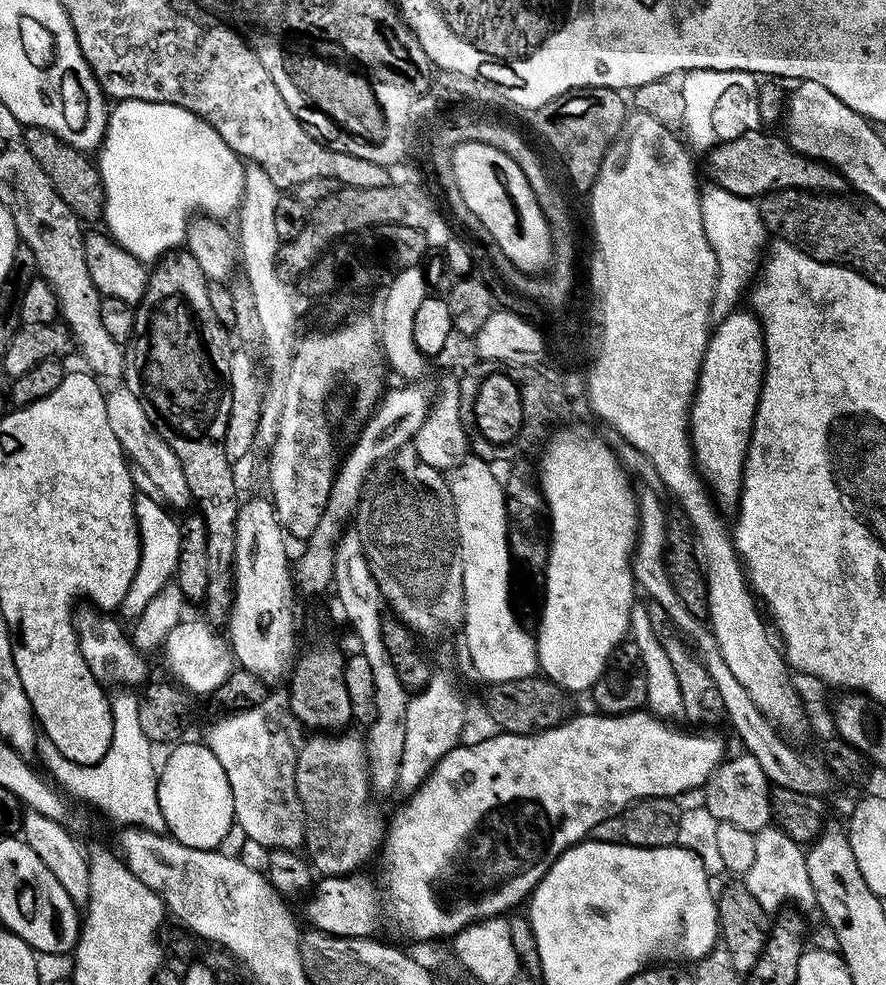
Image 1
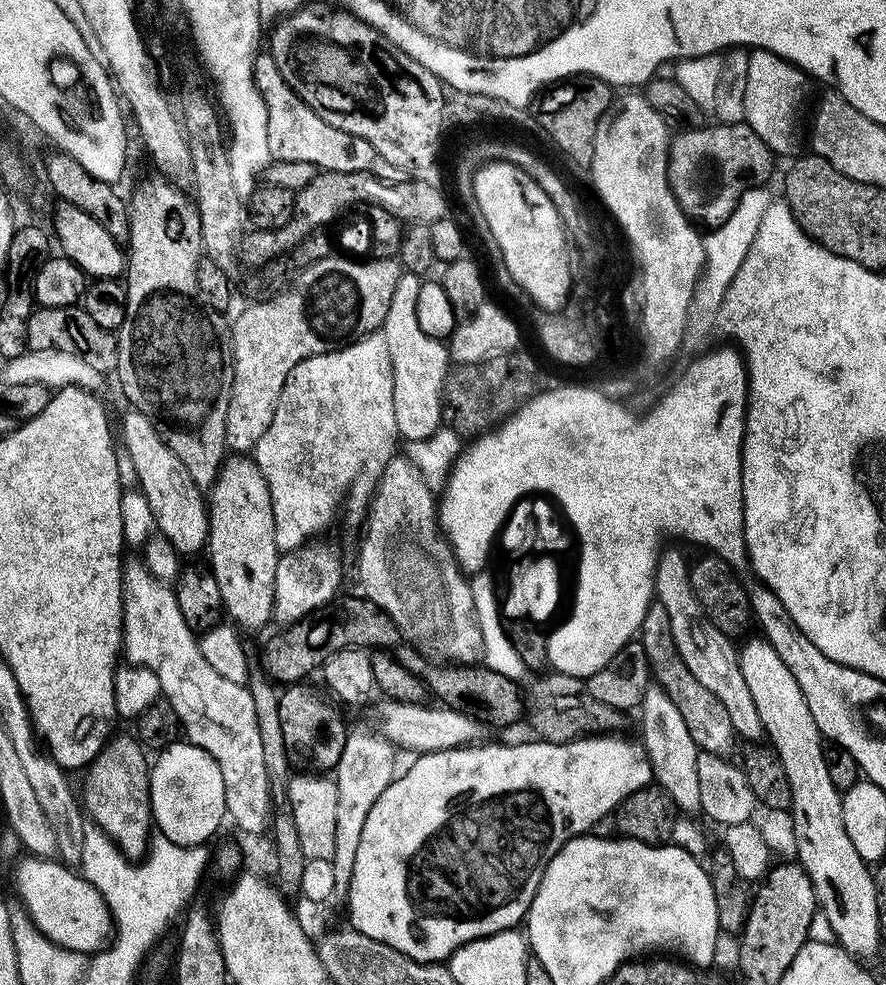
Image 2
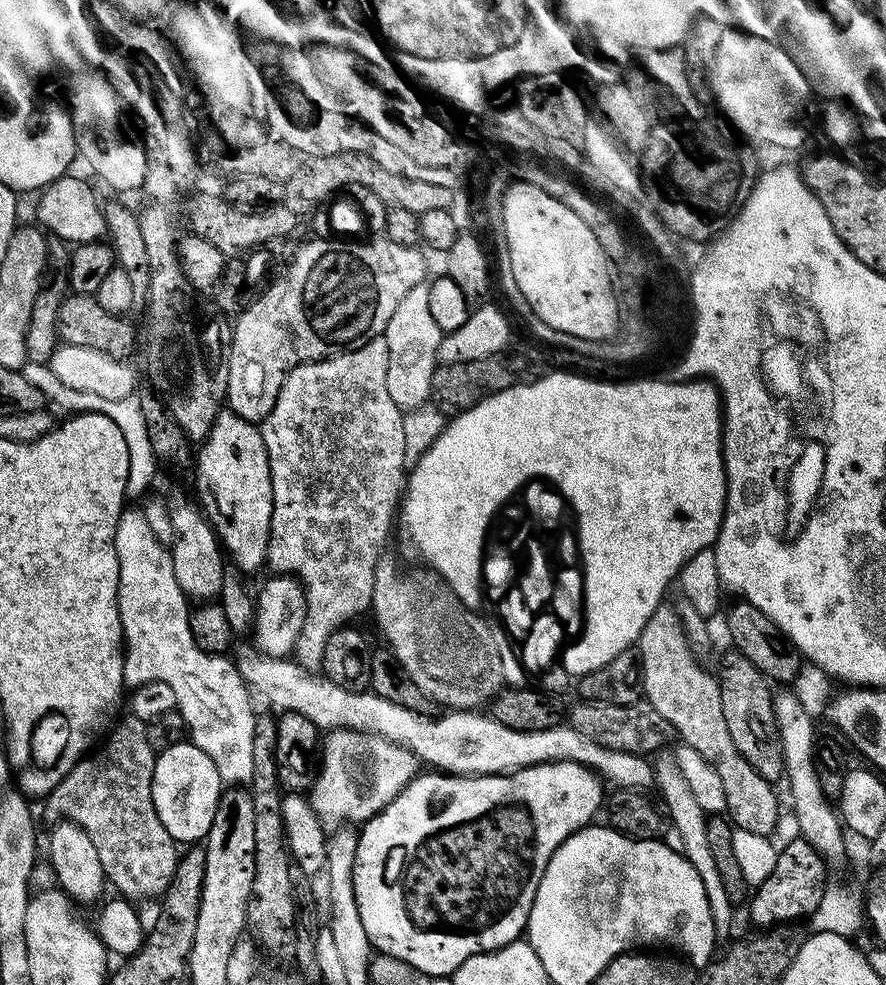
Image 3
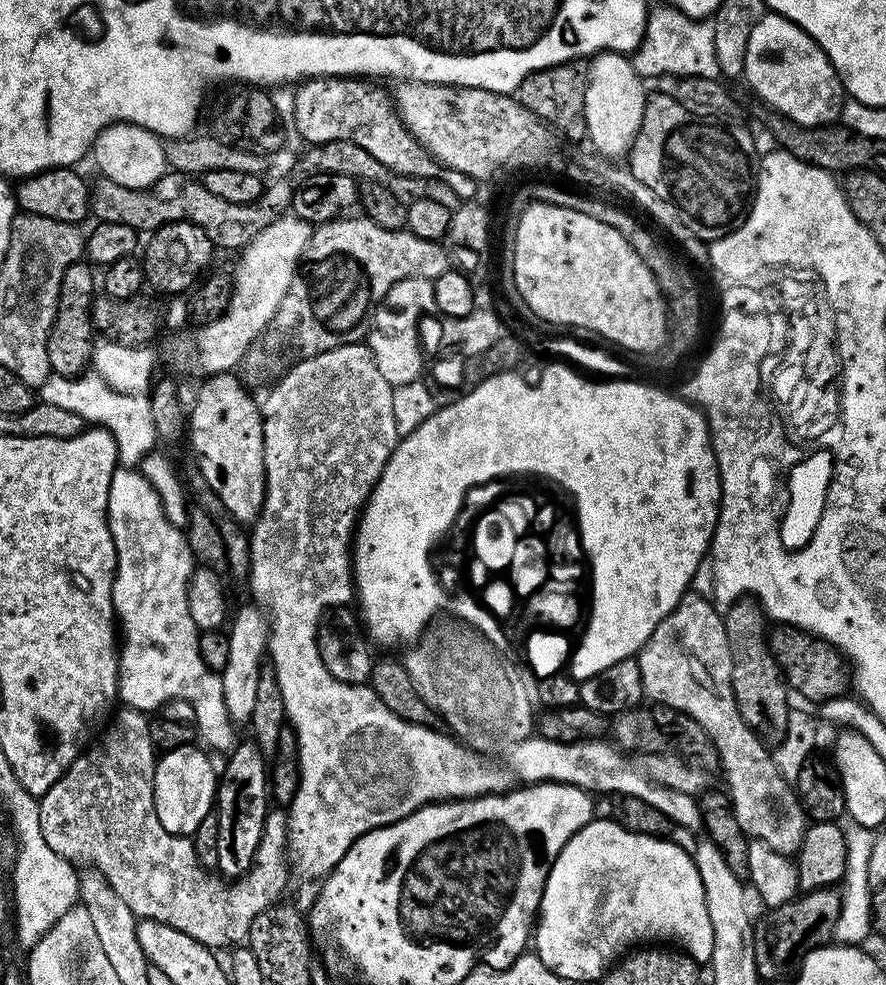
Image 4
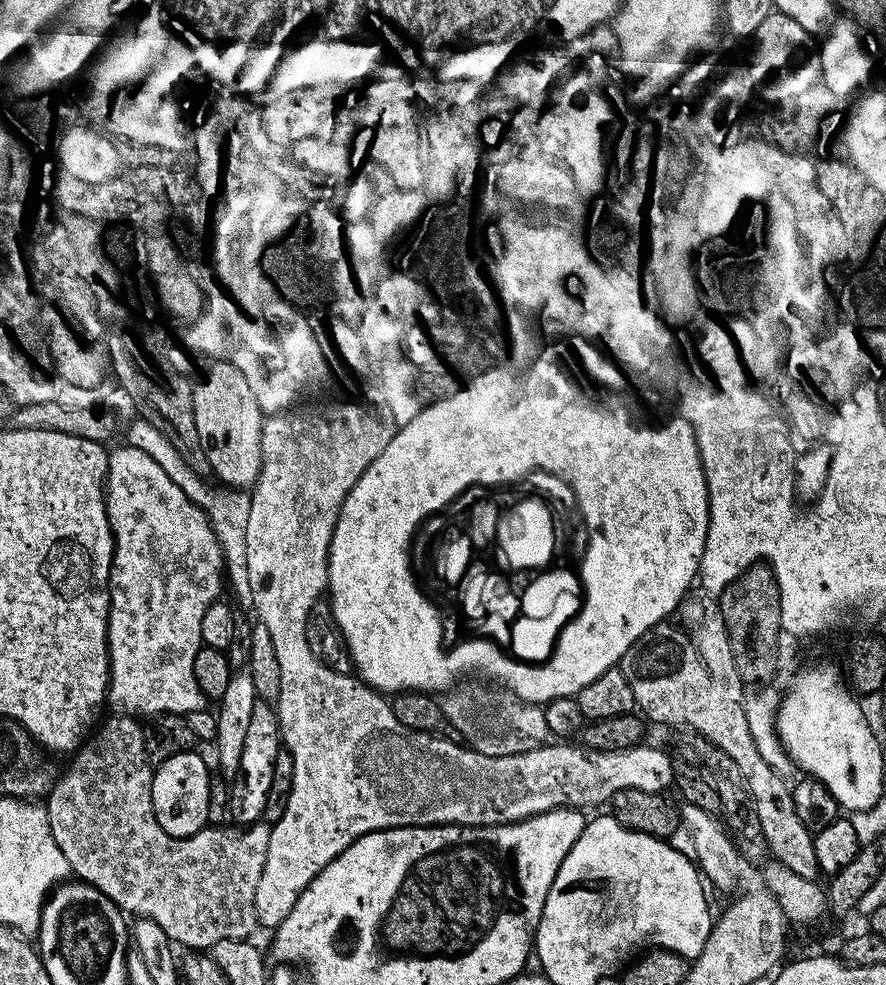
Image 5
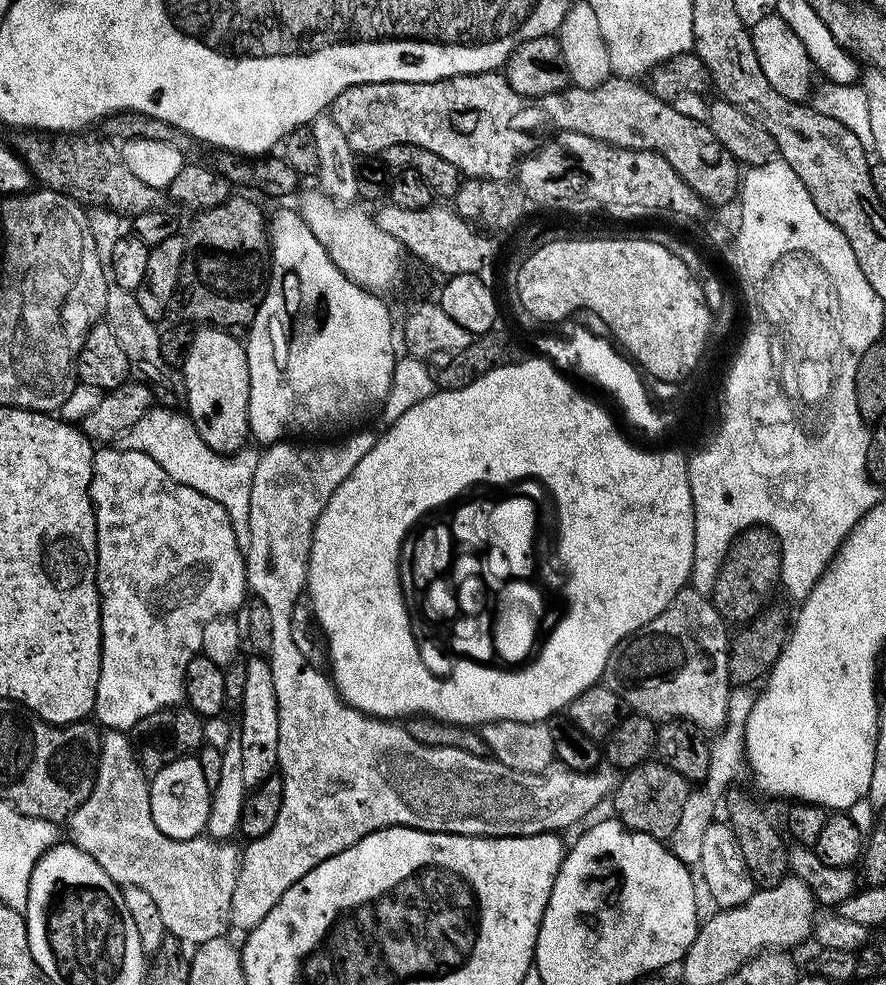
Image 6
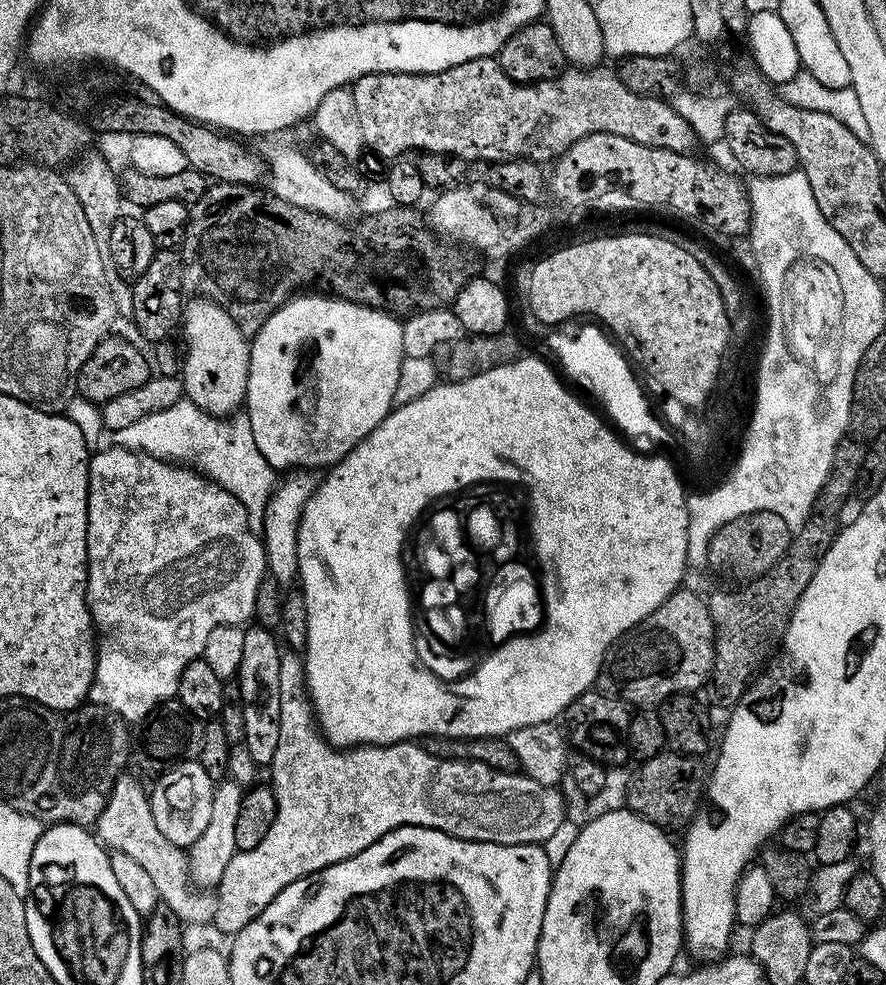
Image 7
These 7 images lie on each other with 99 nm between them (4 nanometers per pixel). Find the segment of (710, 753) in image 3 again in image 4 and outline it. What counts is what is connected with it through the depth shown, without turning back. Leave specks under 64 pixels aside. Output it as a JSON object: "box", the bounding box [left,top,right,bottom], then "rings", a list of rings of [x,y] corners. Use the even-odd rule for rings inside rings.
{"box":[638,590,806,858],"rings":[[[693,590],[685,592],[684,596],[678,602],[678,606],[666,618],[662,618],[662,622],[658,622],[658,626],[654,630],[654,634],[650,634],[650,638],[640,647],[638,653],[640,661],[640,673],[642,674],[642,686],[644,687],[644,695],[649,701],[665,704],[668,708],[673,708],[679,712],[684,712],[690,718],[694,718],[694,722],[698,722],[698,726],[702,726],[702,730],[706,730],[706,734],[712,739],[712,745],[716,748],[716,757],[720,760],[719,771],[724,772],[724,780],[728,783],[726,786],[726,793],[732,802],[733,816],[738,820],[739,826],[744,831],[745,835],[751,840],[761,840],[766,846],[778,854],[792,858],[800,851],[802,846],[802,838],[804,837],[804,830],[806,827],[806,813],[804,805],[798,799],[797,789],[786,782],[779,773],[778,766],[772,761],[772,752],[766,747],[765,741],[751,726],[747,724],[739,713],[738,706],[735,704],[734,690],[731,689],[731,658],[729,643],[727,642],[726,626],[724,625],[724,618],[721,609],[717,608],[707,596],[700,596],[699,593]]]}

